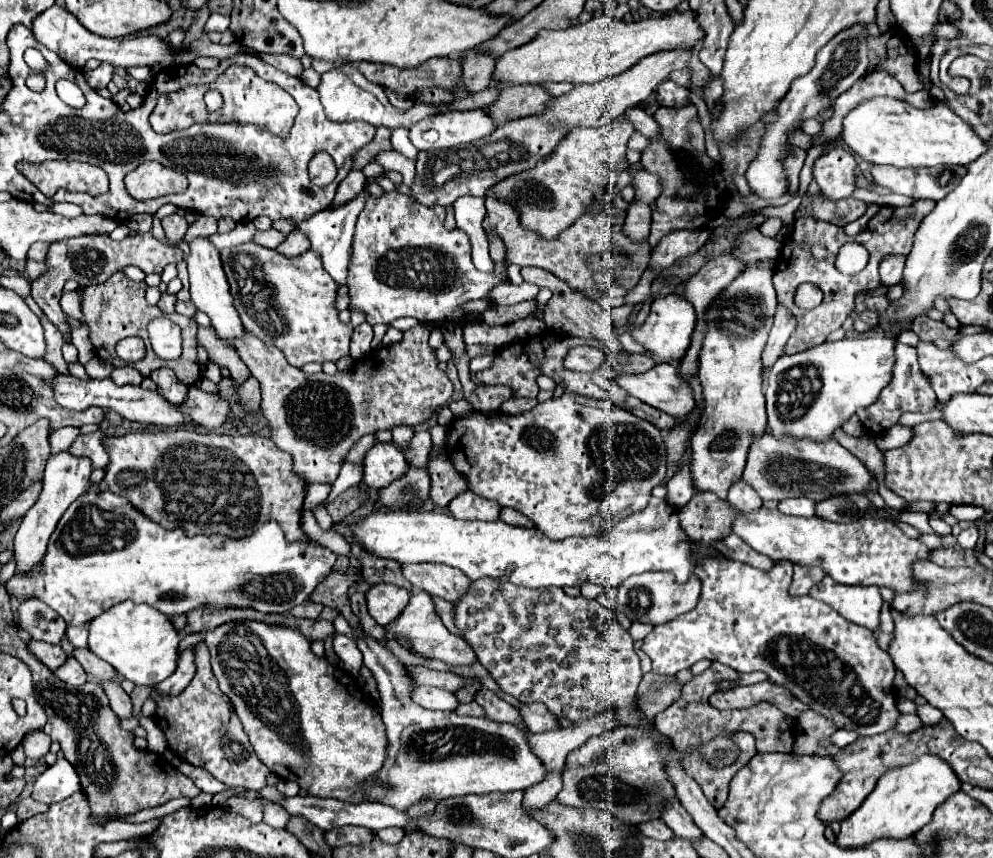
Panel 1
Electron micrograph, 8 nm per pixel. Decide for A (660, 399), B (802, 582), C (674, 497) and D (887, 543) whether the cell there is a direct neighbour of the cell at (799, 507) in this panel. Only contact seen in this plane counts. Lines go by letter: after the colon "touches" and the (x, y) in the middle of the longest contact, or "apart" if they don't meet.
A: apart
B: apart
C: apart
D: touches (794, 515)

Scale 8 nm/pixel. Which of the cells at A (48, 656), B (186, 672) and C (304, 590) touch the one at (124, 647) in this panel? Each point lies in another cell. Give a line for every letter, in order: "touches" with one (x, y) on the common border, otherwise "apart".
A: apart
B: touches (171, 674)
C: touches (135, 603)

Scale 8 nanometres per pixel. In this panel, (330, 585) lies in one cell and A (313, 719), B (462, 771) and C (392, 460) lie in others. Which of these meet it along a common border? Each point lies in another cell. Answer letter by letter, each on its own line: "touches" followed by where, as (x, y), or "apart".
A: apart
B: touches (351, 626)
C: apart

